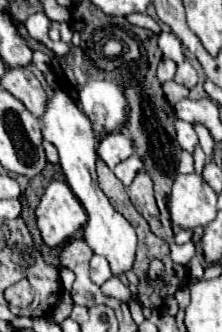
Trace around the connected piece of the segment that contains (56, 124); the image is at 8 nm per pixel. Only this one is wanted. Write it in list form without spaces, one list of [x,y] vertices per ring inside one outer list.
[[[55,89],[53,97],[47,99],[41,121],[43,121],[43,137],[57,147],[59,163],[67,177],[67,185],[71,187],[75,197],[81,201],[87,213],[87,225],[85,225],[87,245],[97,255],[103,255],[109,261],[113,275],[125,275],[133,267],[133,261],[135,261],[137,235],[135,235],[135,229],[127,223],[127,219],[111,207],[105,193],[99,189],[99,183],[95,177],[95,161],[97,161],[95,133],[91,133],[91,121],[87,121],[87,115],[61,89]]]

